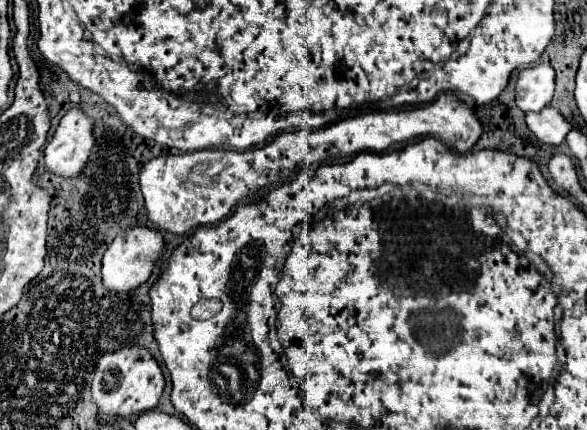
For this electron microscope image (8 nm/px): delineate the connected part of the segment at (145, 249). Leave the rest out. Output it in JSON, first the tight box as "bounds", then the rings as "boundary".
{"bounds":[102,225,165,293],"boundary":[[[137,225],[119,233],[102,258],[102,282],[110,292],[130,293],[131,289],[145,283],[155,267],[155,261],[161,259],[165,249],[163,235],[157,229],[149,229],[145,225]]]}

